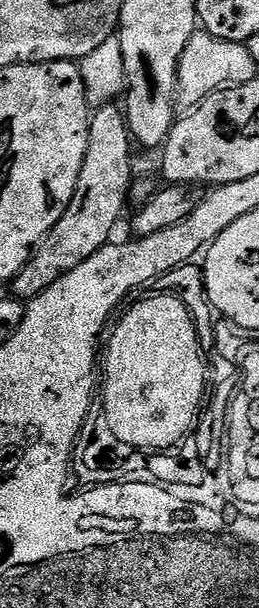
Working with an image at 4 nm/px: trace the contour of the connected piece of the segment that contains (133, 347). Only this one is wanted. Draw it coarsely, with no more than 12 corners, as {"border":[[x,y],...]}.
{"border":[[162,293],[122,317],[101,400],[123,439],[163,446],[195,415],[201,335]]}

